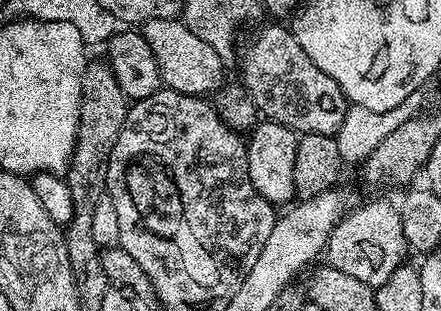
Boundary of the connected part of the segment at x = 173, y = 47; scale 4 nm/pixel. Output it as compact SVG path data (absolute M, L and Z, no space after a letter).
M175 17L150 19L144 22L142 32L146 43L150 43L150 51L154 51L160 80L167 88L191 97L217 92L215 89L224 81L226 63L220 58L218 51L214 51L210 43L198 39L198 35L194 35L194 31L190 31L190 27L186 27L183 20Z

